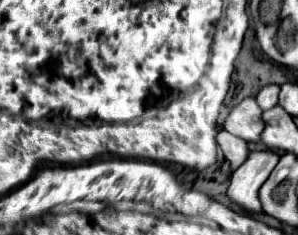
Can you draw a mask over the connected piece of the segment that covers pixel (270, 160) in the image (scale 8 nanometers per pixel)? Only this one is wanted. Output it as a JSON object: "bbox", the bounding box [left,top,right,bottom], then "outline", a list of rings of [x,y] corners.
{"bbox":[229,150,279,212],"outline":[[[253,150],[247,160],[233,172],[229,184],[229,198],[249,212],[261,212],[259,188],[279,162],[279,154],[273,150]]]}

